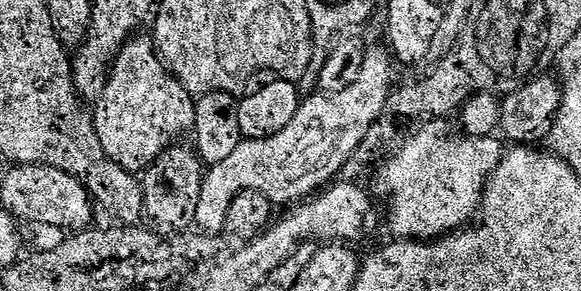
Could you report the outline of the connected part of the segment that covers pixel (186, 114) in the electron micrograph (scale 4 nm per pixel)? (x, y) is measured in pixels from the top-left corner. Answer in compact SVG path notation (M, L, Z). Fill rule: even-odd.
M136 35L125 42L112 62L111 73L105 90L94 105L94 137L99 152L105 153L116 164L120 164L128 173L140 175L155 165L156 160L177 140L179 133L193 128L195 123L196 101L180 80L173 77L161 61L156 46L142 35Z

